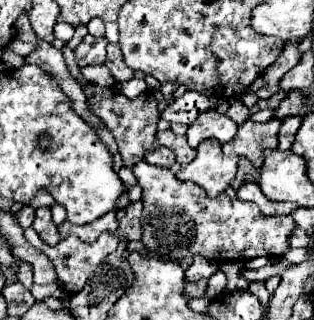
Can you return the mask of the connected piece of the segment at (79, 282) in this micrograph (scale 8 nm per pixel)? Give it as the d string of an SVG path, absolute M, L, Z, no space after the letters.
M27 228L27 230L25 230L25 238L27 238L29 244L33 244L37 250L41 250L43 254L47 254L47 256L53 260L55 270L57 270L57 276L59 276L59 286L61 286L63 290L71 292L71 294L79 292L79 290L85 286L85 282L87 282L89 274L93 272L93 268L95 268L97 264L101 264L101 262L103 262L111 252L115 252L115 248L117 248L117 238L115 238L115 234L101 234L101 238L99 238L97 242L93 242L93 244L83 244L83 242L79 242L77 238L69 236L69 238L61 240L61 242L59 242L57 246L53 246L53 248L47 246L47 244L37 236L37 232L35 232L33 228Z

